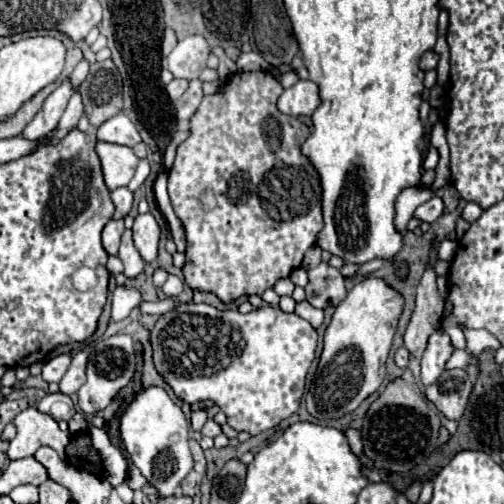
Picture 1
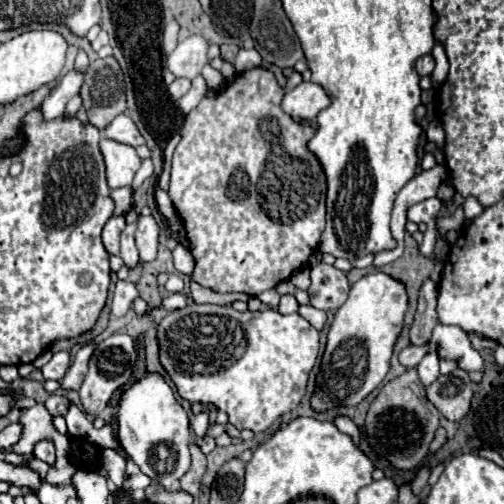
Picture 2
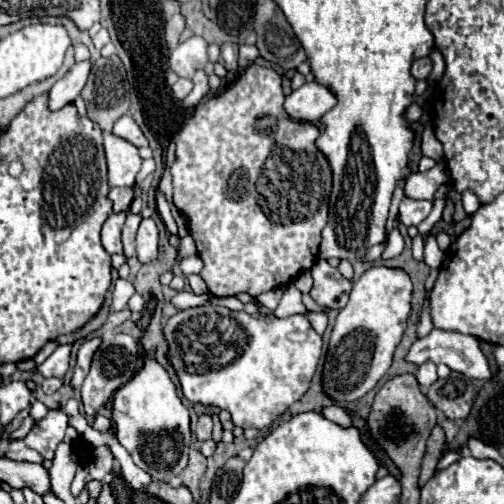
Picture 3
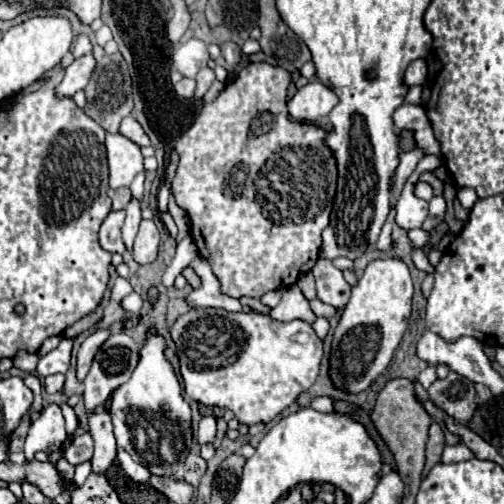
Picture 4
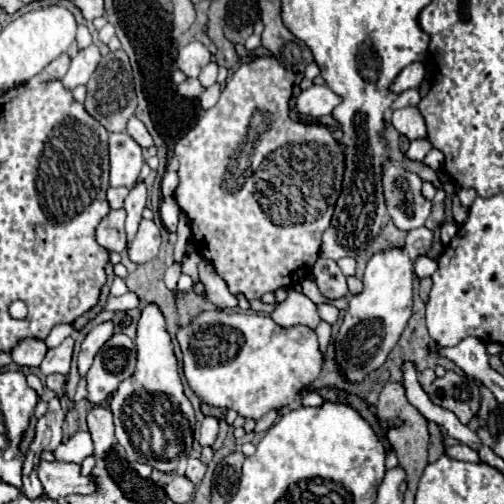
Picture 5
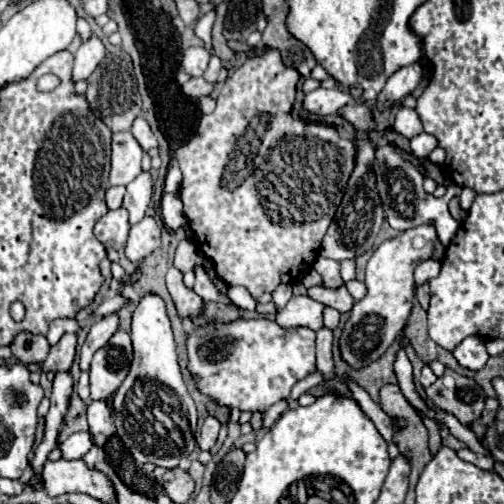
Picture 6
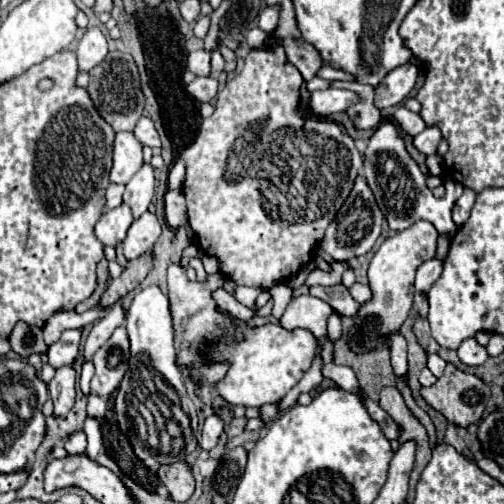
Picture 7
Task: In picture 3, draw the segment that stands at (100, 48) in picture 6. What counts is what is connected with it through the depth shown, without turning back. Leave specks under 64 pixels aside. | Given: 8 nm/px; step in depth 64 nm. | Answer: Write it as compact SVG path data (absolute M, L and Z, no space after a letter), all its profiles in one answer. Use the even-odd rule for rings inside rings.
M76 62L68 72L66 76L62 76L48 92L48 108L54 112L54 110L60 110L64 108L66 104L74 102L74 98L82 92L84 84L86 84L86 78L88 78L88 72L90 72L90 62Z

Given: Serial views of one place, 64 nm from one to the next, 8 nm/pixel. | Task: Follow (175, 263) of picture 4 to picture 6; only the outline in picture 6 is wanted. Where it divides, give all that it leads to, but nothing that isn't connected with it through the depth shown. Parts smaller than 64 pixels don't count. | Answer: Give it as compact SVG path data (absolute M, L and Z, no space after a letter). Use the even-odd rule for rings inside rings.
M172 266L168 270L168 274L166 274L166 286L168 286L168 292L172 294L172 298L176 302L180 318L188 318L188 316L196 318L200 314L200 310L202 310L202 298L194 290L190 290L190 288L186 288L182 284L182 272L178 268Z

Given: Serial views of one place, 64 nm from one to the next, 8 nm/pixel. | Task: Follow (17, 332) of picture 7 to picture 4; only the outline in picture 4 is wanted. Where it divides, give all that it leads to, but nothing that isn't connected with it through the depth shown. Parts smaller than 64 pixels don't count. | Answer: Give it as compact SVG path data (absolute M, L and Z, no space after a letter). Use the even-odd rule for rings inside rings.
M18 352L14 358L14 366L18 370L26 370L26 372L36 372L36 364L38 364L38 354L30 354L30 352Z

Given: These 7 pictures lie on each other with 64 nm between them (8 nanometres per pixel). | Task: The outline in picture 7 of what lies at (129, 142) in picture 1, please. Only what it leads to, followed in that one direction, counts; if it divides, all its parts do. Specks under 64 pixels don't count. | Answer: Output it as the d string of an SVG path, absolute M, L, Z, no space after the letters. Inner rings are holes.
M140 118L136 128L134 128L134 136L144 144L144 146L150 146L150 148L156 148L160 146L160 138L158 138L158 132L152 124L150 118Z

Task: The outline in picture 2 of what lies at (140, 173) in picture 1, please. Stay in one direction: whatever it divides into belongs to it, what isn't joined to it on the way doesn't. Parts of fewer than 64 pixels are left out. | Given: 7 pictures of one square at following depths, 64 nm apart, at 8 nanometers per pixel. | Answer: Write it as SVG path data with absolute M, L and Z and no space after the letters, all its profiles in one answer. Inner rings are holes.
M146 158L146 160L142 160L142 164L140 164L140 170L136 172L136 176L134 176L134 182L132 182L132 188L136 190L148 176L152 176L152 160L150 158Z

